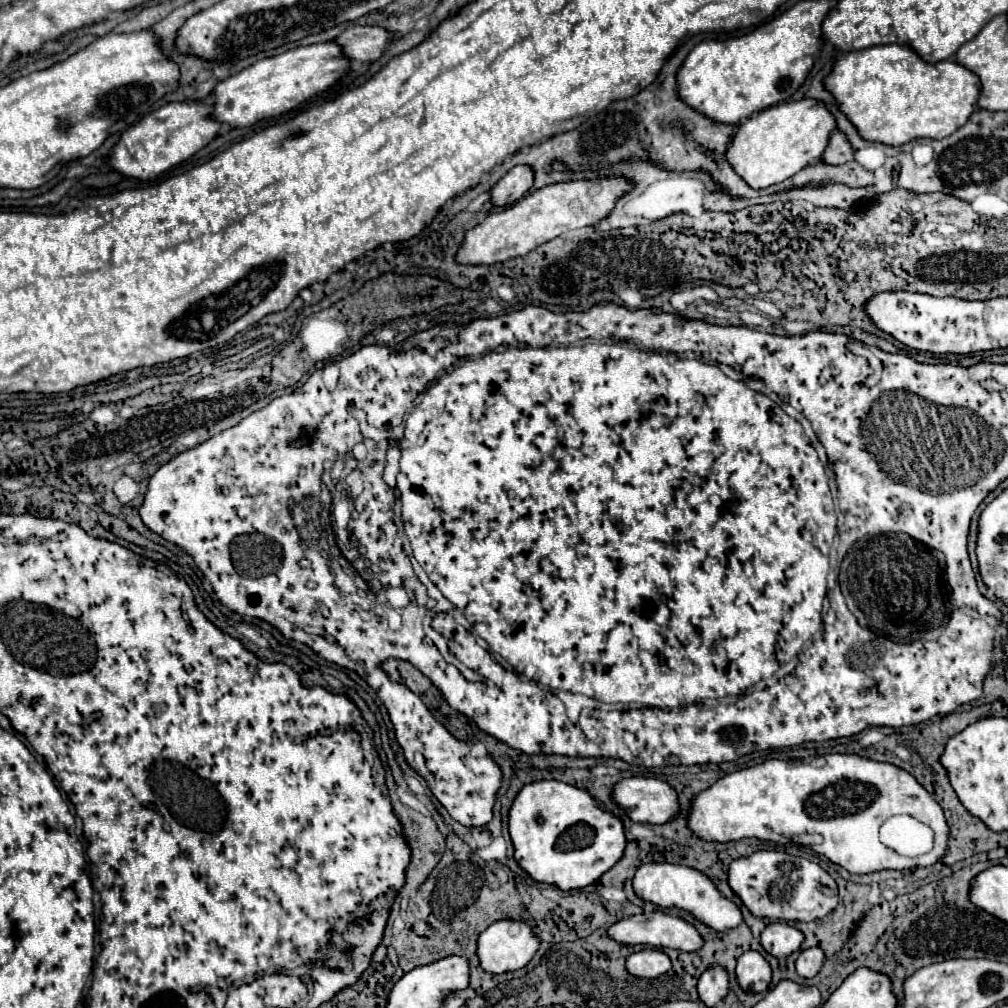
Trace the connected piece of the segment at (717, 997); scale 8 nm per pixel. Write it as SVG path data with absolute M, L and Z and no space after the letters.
M720 965L706 969L698 979L698 993L706 1007L714 1007L728 993L728 971Z

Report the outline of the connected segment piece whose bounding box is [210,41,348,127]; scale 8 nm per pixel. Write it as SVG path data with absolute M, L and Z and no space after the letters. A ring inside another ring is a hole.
M332 41L296 47L282 55L260 59L250 67L242 69L240 73L230 75L216 83L216 87L212 89L214 111L210 113L210 117L224 125L250 127L260 119L292 111L306 99L314 97L316 93L322 93L324 89L334 85L346 73L346 69L348 59L344 59L342 49Z

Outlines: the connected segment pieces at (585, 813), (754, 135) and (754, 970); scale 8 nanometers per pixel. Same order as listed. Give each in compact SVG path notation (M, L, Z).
M536 781L526 785L518 797L514 799L514 805L510 809L508 817L510 825L510 837L514 843L514 859L518 865L536 881L556 885L562 891L570 889L582 889L586 885L592 885L598 881L610 867L614 867L626 849L626 835L624 835L624 823L614 813L604 811L600 803L590 795L588 789L580 789L562 781Z
M816 99L774 105L754 113L738 125L726 147L726 161L730 161L734 173L738 173L738 177L742 177L752 189L764 189L782 183L802 167L820 161L834 129L832 115L824 103Z
M746 951L736 965L736 977L744 991L762 993L768 989L772 979L770 963L758 951Z

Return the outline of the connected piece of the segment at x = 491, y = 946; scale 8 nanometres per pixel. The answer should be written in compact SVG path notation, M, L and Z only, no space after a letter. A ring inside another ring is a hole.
M496 921L478 939L478 957L484 971L508 973L530 963L540 949L540 939L524 921Z

